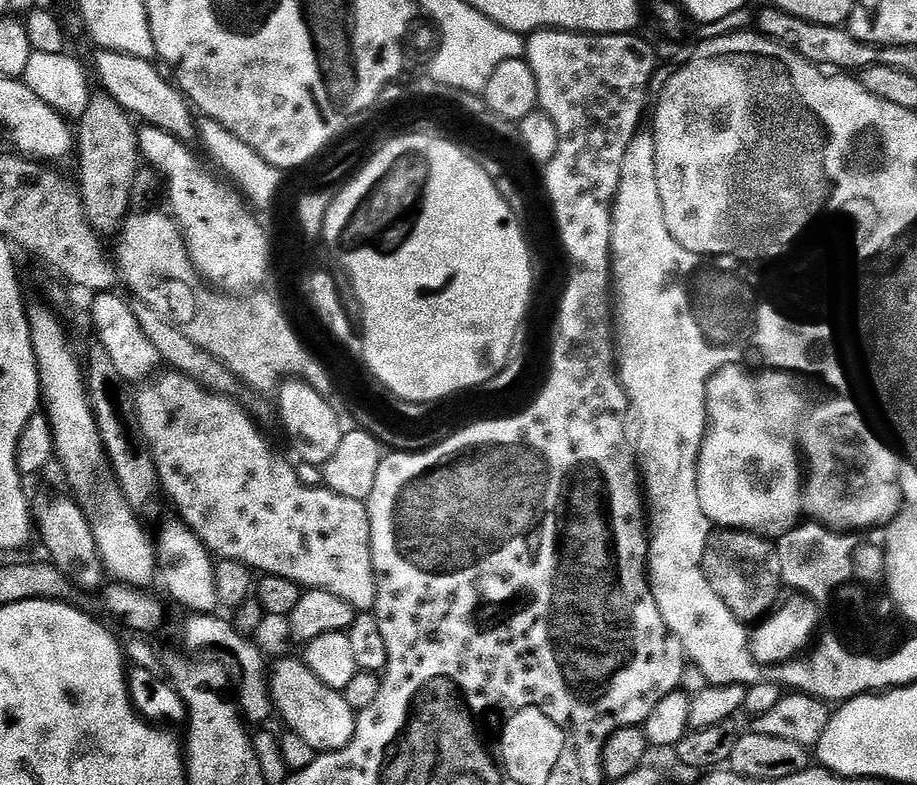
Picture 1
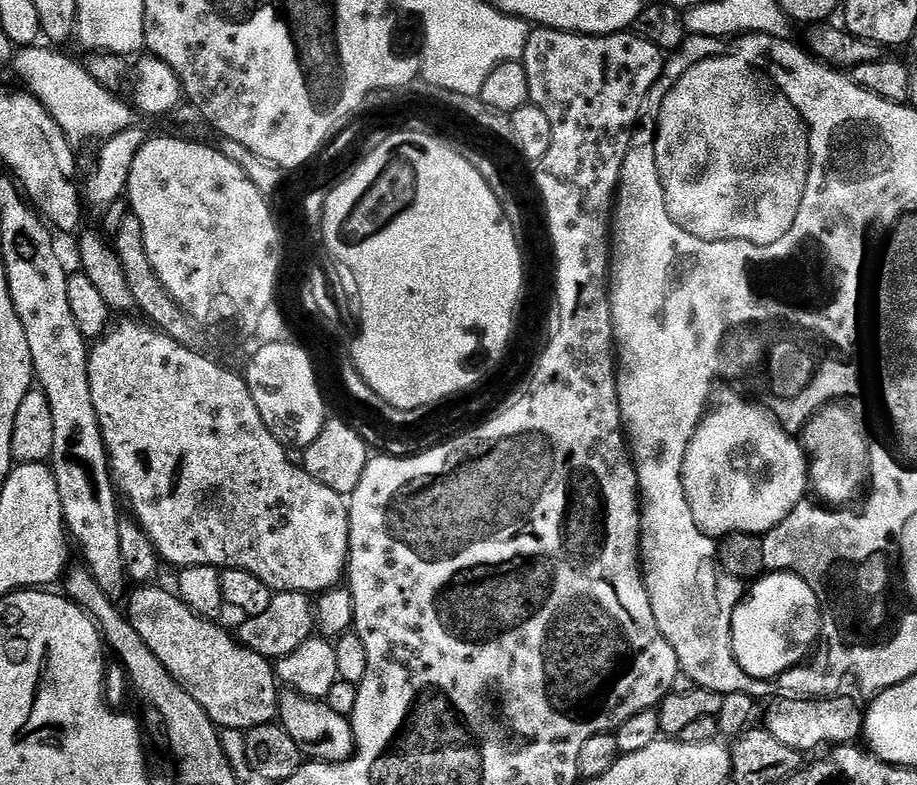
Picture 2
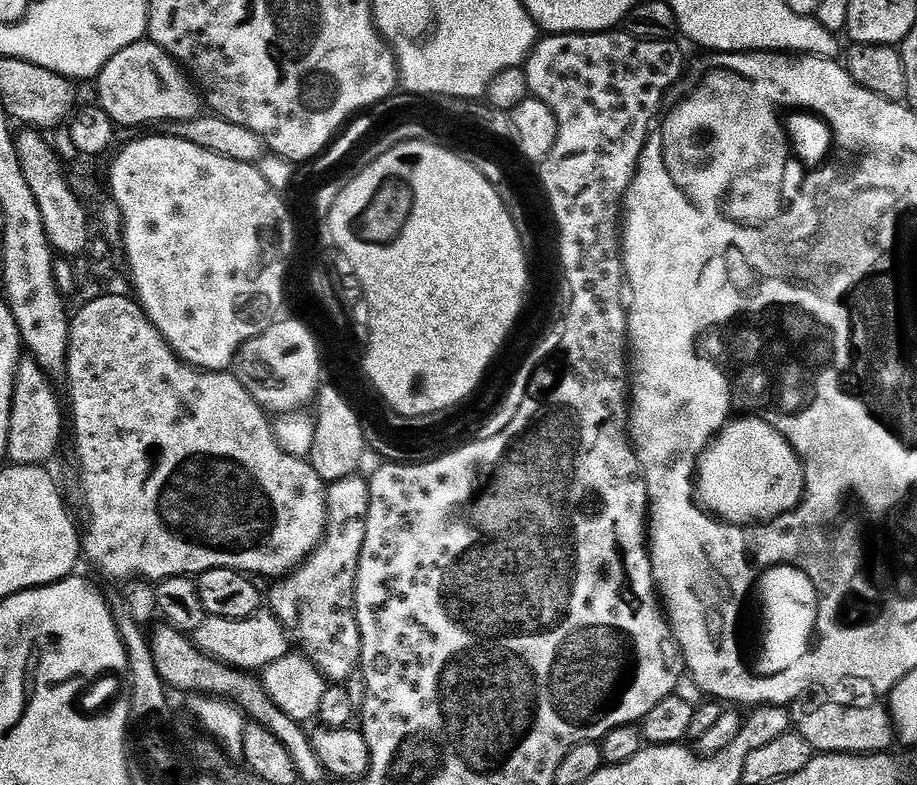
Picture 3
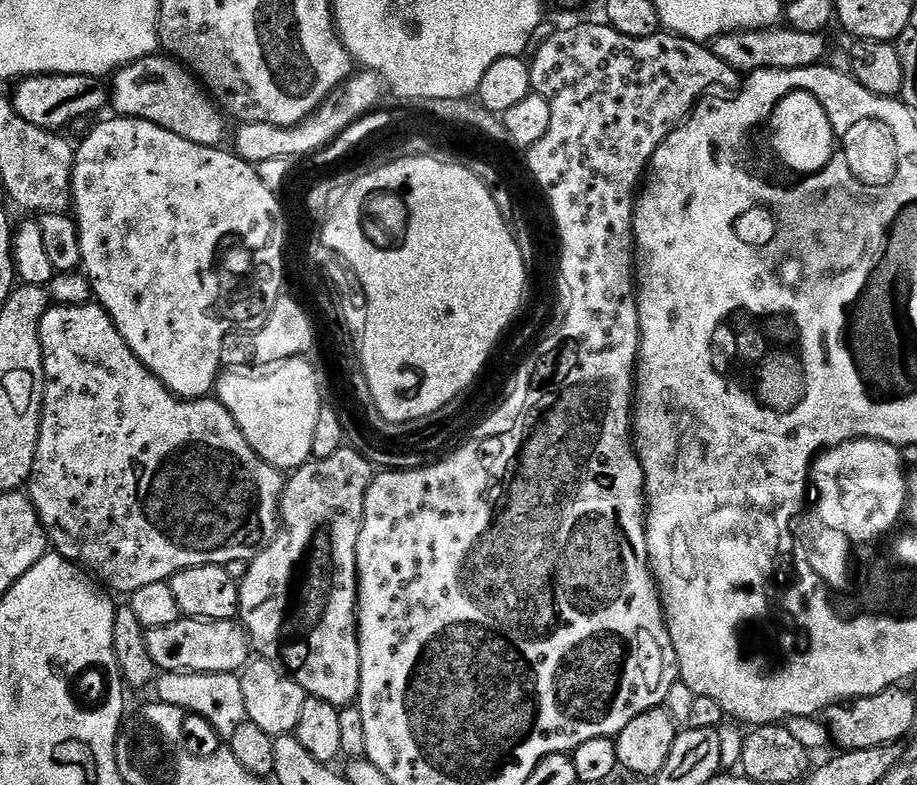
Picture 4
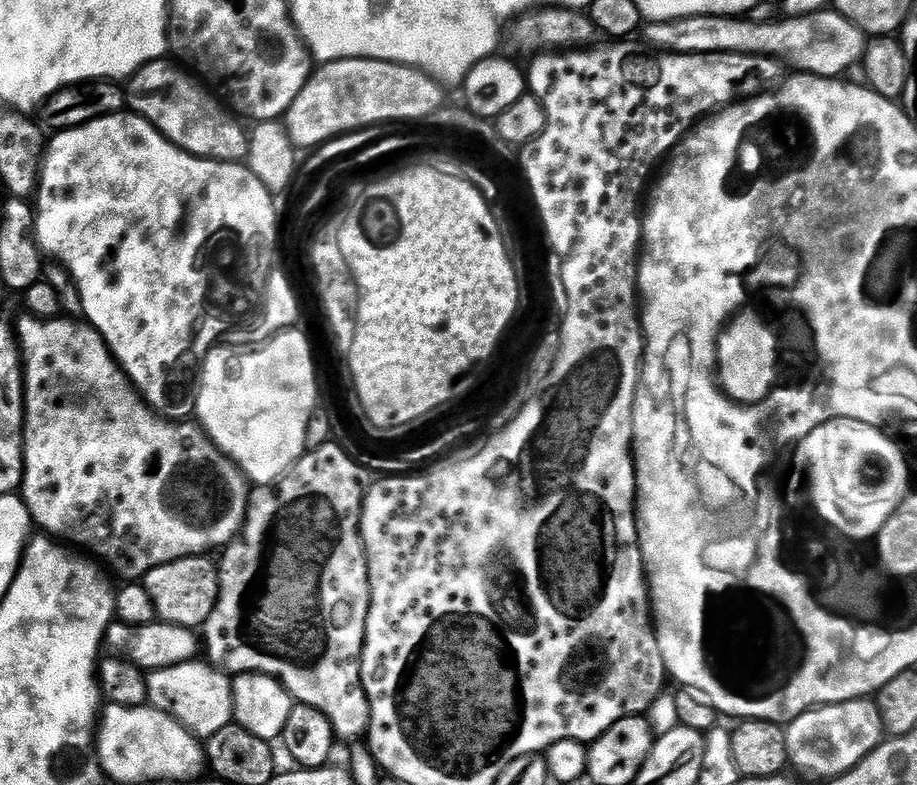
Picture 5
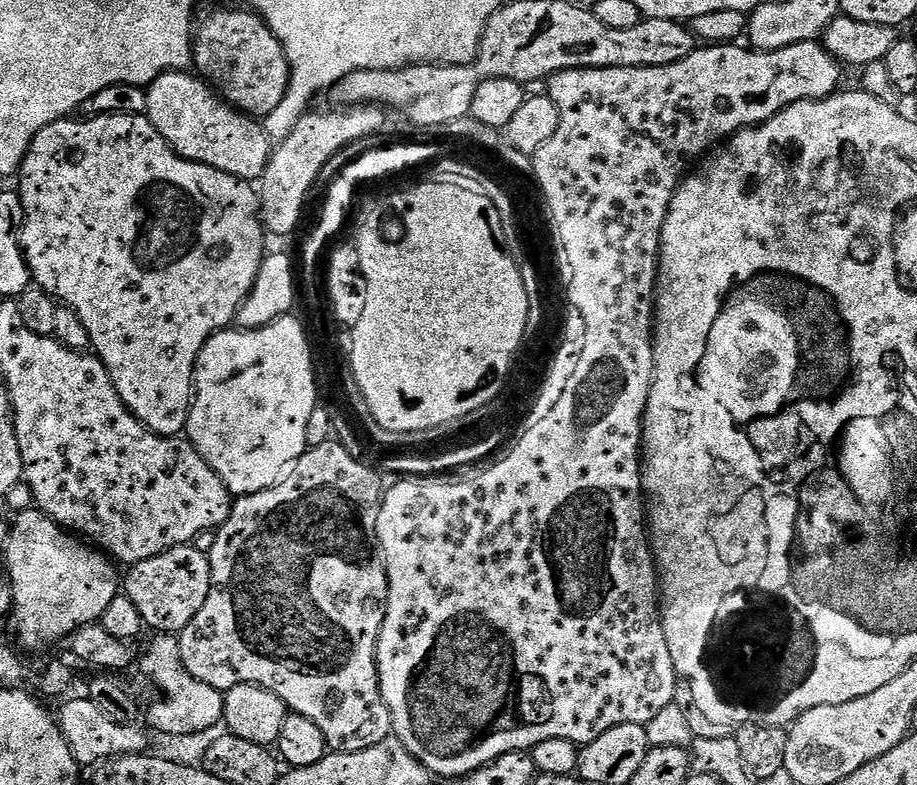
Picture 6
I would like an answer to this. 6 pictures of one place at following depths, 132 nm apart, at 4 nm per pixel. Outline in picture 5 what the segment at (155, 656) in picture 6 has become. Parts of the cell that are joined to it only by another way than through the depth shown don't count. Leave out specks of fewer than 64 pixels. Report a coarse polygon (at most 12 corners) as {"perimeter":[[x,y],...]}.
{"perimeter":[[200,664],[148,672],[149,705],[195,732],[233,721],[233,677]]}

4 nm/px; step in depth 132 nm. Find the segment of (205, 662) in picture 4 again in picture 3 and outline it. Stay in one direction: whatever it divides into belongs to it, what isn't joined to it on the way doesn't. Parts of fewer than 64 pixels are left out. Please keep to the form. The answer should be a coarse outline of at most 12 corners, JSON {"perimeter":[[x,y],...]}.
{"perimeter":[[271,614],[208,616],[194,643],[249,674],[290,652]]}

